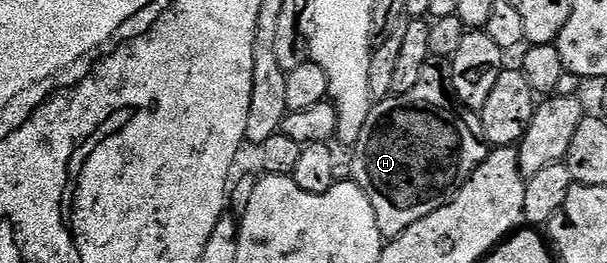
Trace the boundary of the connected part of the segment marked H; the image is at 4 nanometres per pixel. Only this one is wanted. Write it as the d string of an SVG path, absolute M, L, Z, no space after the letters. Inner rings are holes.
M432 71L422 79L412 85L417 87L410 88L401 99L384 99L381 103L379 100L373 106L370 126L360 134L354 148L354 182L366 193L366 197L370 197L378 229L388 241L397 239L410 225L443 207L449 196L467 183L482 166L490 150L479 114L456 98L445 72L443 75L440 71Z

